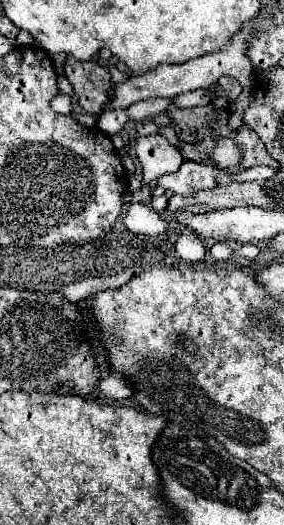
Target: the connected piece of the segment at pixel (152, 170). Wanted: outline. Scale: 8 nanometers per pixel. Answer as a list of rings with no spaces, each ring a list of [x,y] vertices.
[[[161,134],[137,138],[135,154],[143,166],[143,180],[147,184],[163,174],[175,172],[183,164],[179,150],[173,144],[169,144]]]

